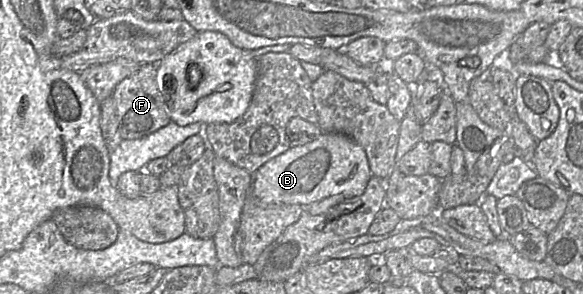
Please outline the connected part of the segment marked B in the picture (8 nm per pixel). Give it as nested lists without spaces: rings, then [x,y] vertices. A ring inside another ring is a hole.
[[[323,132],[316,140],[292,146],[262,165],[254,174],[253,194],[264,204],[290,204],[307,207],[326,197],[341,194],[360,196],[372,177],[363,148],[339,133]]]

